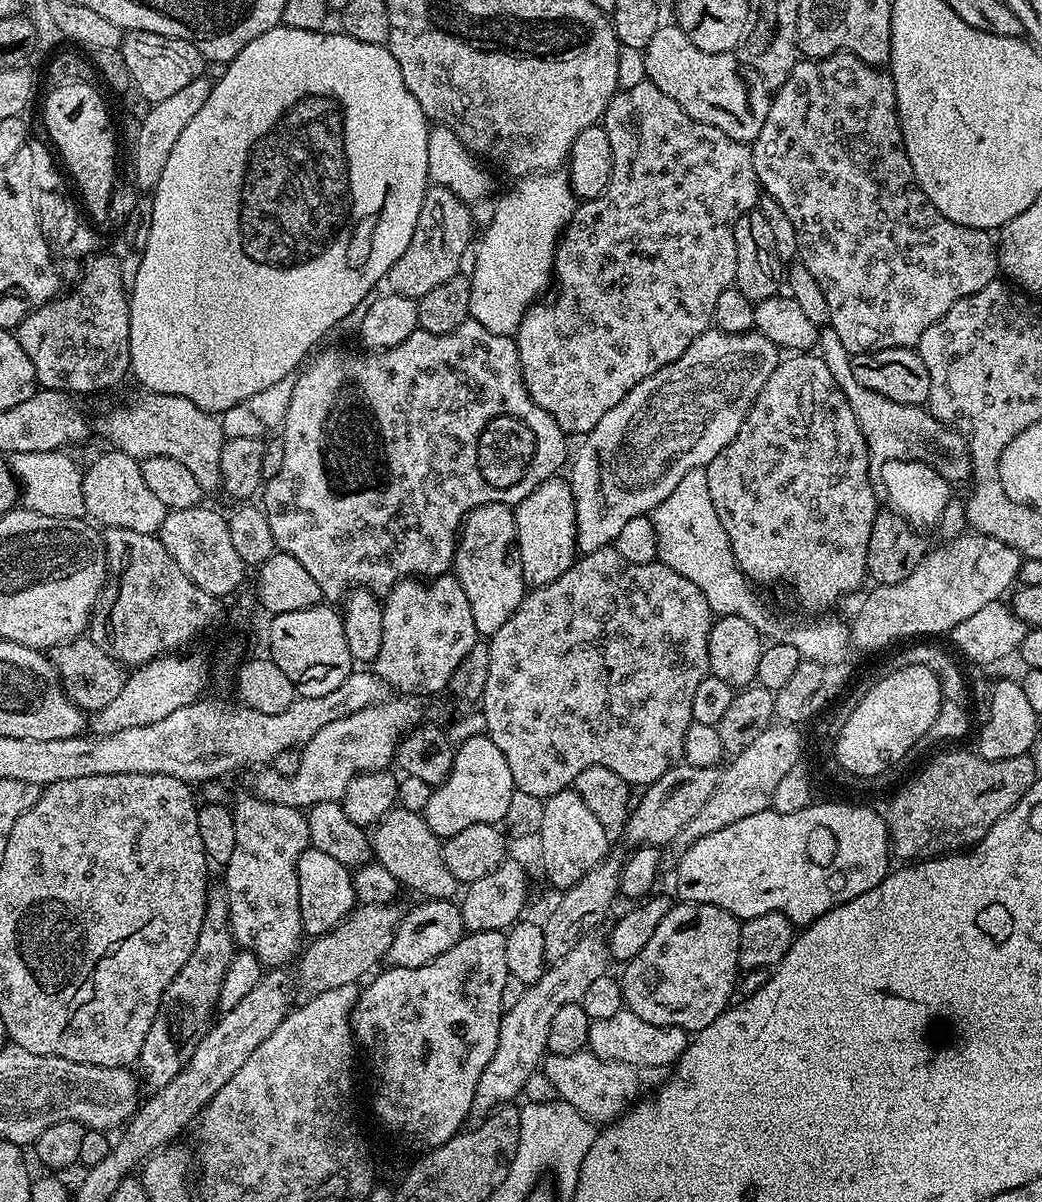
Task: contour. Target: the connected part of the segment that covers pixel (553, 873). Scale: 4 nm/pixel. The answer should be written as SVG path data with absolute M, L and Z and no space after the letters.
M575 790L559 792L544 801L538 839L540 839L540 860L544 863L544 872L557 890L574 886L578 878L585 876L595 864L609 855L609 833L605 832L602 822L594 818L590 806L586 806L586 802Z

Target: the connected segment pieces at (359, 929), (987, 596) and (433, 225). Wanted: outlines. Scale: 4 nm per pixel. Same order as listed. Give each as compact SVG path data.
M360 904L333 932L315 937L312 945L309 948L307 945L298 956L300 965L296 968L296 984L304 988L303 995L311 998L326 990L338 990L338 986L363 981L373 971L371 968L387 957L401 919L402 912L392 904Z
M962 534L944 543L948 544L925 554L910 578L902 578L902 582L897 584L873 587L873 592L861 602L856 617L850 620L850 644L855 651L857 648L860 652L876 652L895 640L936 638L932 636L940 636L943 632L944 635L951 633L958 622L966 622L966 618L970 618L970 614L975 614L977 610L982 610L982 606L997 603L1003 597L1000 595L1004 591L1007 593L1017 583L1022 557L1018 550L1006 546L1006 542L998 542L998 538L979 534Z
M432 184L426 190L418 226L414 226L414 238L410 238L410 246L406 246L402 258L398 258L388 271L387 291L419 301L420 297L430 294L434 286L442 286L442 282L461 271L464 251L472 240L472 212L468 208L471 208L469 201L458 198L458 194L442 186Z

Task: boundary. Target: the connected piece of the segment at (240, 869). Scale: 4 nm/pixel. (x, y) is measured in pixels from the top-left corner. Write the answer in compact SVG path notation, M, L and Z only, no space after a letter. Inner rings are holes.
M255 794L241 798L231 805L234 818L234 854L223 865L224 888L228 902L228 926L232 939L245 952L253 952L261 965L276 970L301 951L300 936L304 932L298 902L298 874L296 863L310 846L308 842L308 817L303 811L284 804L267 804Z

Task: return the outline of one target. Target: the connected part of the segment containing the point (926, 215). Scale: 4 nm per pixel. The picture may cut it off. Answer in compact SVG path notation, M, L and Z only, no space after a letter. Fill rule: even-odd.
M835 52L832 56L823 56L821 60L797 59L790 78L780 88L775 89L772 105L766 114L766 122L762 122L762 130L758 138L751 141L754 174L761 189L782 206L786 218L794 222L794 230L800 239L799 259L808 267L810 274L818 278L818 286L822 286L822 294L826 294L826 306L830 306L828 324L842 338L842 346L846 346L849 354L858 352L876 352L880 348L911 348L919 345L922 334L934 322L967 296L978 294L982 286L997 279L1000 272L1000 254L997 241L991 231L983 228L964 228L960 224L950 222L926 198L920 184L914 178L914 170L910 166L910 158L904 149L904 139L900 133L896 115L896 91L891 75L879 67L862 62L849 52Z

